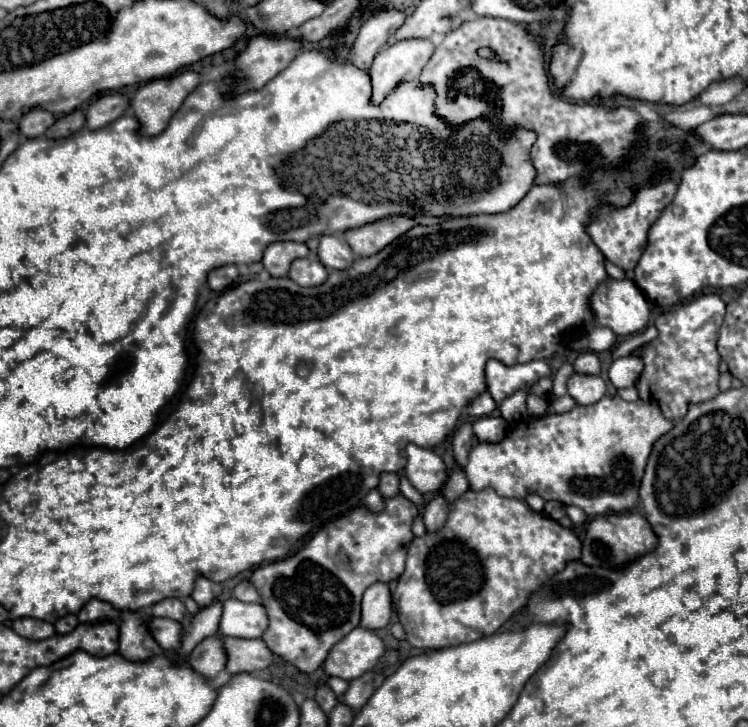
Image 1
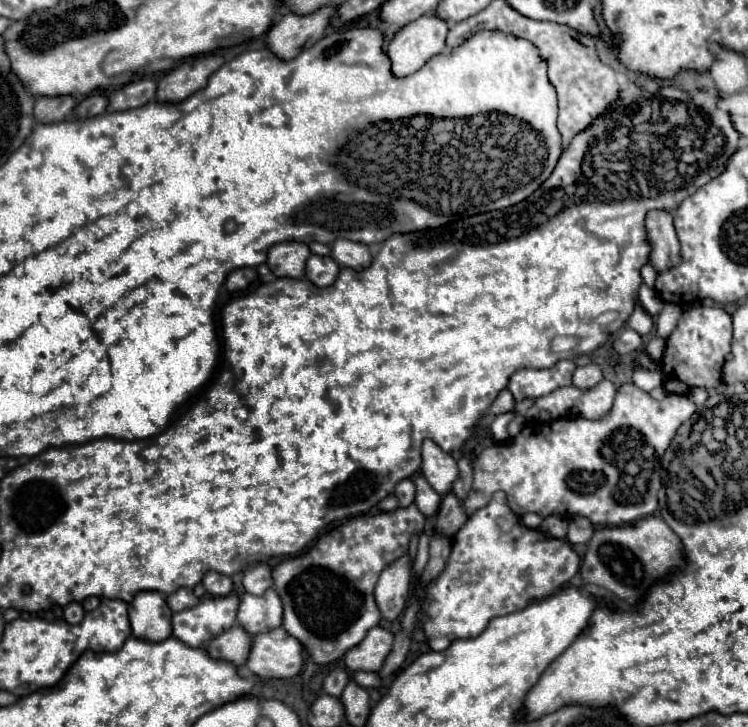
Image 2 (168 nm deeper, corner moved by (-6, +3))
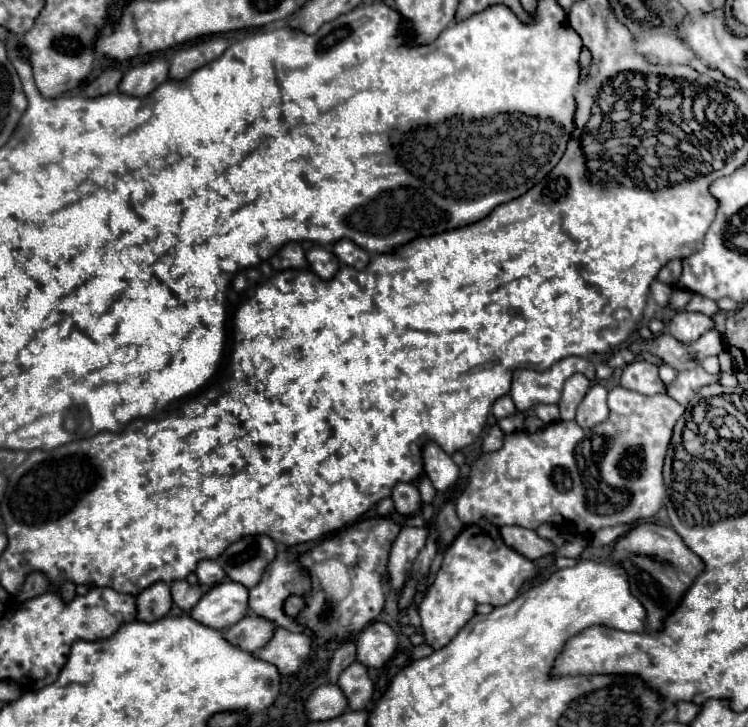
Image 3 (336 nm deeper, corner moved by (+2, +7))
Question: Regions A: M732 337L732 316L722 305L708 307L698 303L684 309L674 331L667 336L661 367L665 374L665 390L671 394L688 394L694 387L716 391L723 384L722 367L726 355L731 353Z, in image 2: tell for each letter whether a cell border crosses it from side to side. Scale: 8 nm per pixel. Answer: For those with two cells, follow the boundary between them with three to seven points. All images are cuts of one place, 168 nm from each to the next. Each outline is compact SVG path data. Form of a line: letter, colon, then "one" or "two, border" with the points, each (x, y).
A: one

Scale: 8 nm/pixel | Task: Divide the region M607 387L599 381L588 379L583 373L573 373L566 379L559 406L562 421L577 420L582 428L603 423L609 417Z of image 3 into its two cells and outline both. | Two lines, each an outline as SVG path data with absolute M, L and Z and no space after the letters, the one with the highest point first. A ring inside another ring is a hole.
M573 373L572 376L566 379L559 406L559 418L562 421L572 421L576 419L577 407L585 397L588 388L593 380L588 379L583 373Z
M599 381L592 382L582 402L577 407L576 420L582 428L589 428L603 423L609 417L607 387Z

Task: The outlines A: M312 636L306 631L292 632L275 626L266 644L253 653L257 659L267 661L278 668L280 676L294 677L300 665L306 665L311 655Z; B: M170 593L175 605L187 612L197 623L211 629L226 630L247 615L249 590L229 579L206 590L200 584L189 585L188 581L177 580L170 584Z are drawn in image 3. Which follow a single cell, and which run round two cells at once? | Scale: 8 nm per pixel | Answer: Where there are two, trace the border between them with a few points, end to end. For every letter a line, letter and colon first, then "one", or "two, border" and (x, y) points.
A: one
B: two, border (205, 590), (197, 603), (187, 612)

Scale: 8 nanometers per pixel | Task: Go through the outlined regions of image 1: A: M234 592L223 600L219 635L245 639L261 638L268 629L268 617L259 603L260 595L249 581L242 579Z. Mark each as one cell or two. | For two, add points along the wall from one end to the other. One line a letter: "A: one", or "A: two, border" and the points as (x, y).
A: two, border (230, 595), (244, 602), (258, 603)

